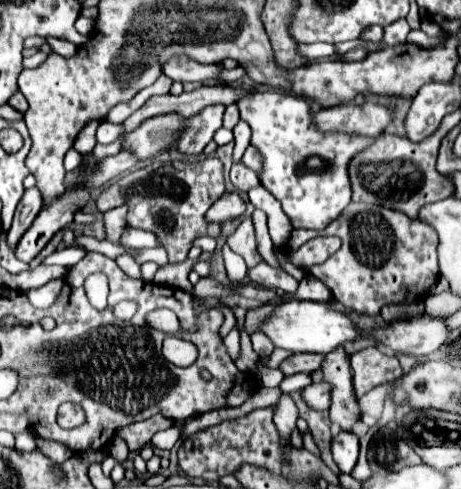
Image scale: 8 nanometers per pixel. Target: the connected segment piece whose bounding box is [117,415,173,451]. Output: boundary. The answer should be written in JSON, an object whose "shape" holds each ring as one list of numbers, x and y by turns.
{"shape":[[149,417,147,421,139,421,139,423,131,423,123,429,117,431,119,437,123,437,123,441,127,443,129,451,141,451,149,441,151,437,157,433,157,431,163,431,163,429,169,429,173,425,171,419,165,419,165,417]]}

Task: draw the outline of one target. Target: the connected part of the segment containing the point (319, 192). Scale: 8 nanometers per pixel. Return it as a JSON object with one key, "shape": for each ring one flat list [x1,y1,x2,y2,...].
{"shape":[[255,91,243,95,237,103,241,119,249,123,255,145,263,155,261,185,273,193,281,203,285,215,293,227,301,229,325,229,351,201,351,185,347,165,355,153,373,143,367,137,321,133,311,123,309,103,303,97,277,93,277,91]]}

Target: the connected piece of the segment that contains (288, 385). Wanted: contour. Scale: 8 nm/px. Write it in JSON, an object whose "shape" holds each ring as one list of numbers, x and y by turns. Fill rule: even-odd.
{"shape":[[299,373,299,375,291,375,291,377,283,377,283,381,281,381,281,385,279,385,279,389,283,391,283,393,297,393,297,391,301,391,305,385,309,385,311,383,311,375,307,375,307,373]]}

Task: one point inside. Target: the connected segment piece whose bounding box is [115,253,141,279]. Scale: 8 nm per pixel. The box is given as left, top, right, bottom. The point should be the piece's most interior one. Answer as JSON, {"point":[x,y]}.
{"point":[125,261]}

